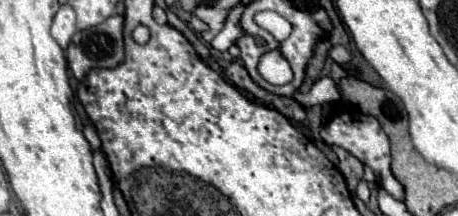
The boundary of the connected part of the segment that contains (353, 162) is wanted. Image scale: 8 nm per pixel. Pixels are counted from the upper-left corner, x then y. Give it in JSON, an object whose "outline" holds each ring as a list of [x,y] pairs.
{"outline":[[[333,146],[333,150],[335,150],[337,158],[339,158],[337,168],[339,168],[341,174],[343,174],[349,192],[355,194],[355,188],[357,188],[359,180],[363,178],[363,164],[361,164],[355,156],[351,156],[349,152],[345,152],[343,148],[339,148],[339,146]]]}

